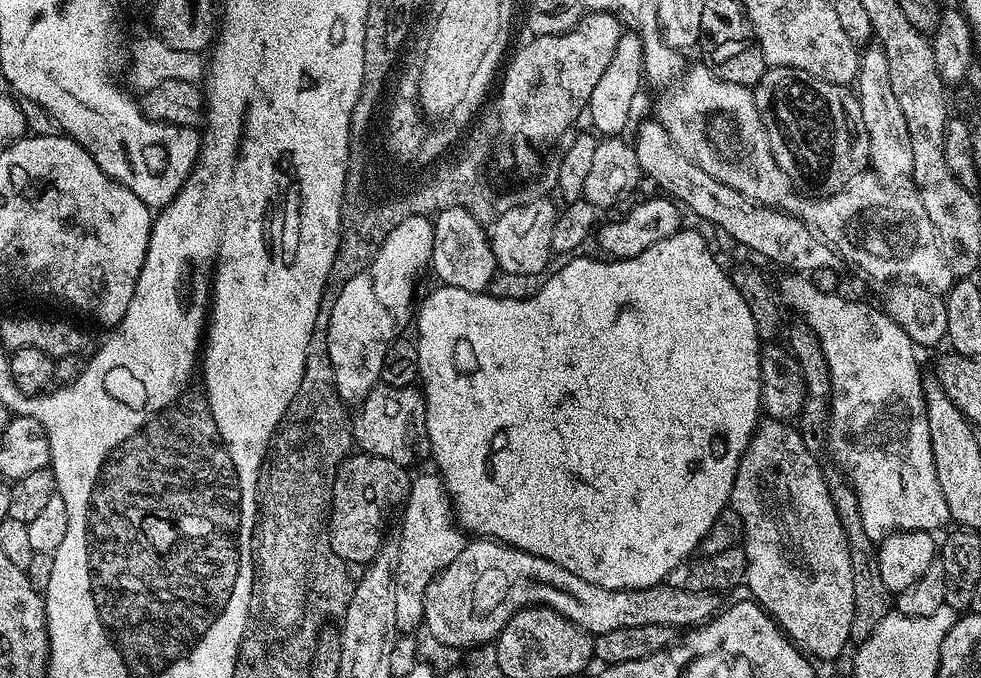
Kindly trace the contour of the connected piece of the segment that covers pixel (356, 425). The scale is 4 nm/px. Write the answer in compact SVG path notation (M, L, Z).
M379 383L375 388L369 390L367 396L359 401L356 412L356 420L351 421L350 427L354 437L354 444L361 452L368 452L378 458L390 458L390 462L400 464L406 469L413 467L412 463L420 455L429 451L428 431L426 430L426 406L424 405L423 395L415 387L395 388Z

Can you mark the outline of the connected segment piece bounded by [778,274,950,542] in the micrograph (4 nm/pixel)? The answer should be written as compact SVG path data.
M788 274L784 281L778 284L778 296L785 305L788 304L796 311L795 315L808 323L810 330L818 334L818 342L822 342L822 354L826 354L826 366L830 366L830 378L832 379L832 398L830 401L830 415L826 429L826 448L832 451L831 459L835 465L847 476L848 483L857 494L858 507L861 510L862 523L866 532L875 542L879 542L886 536L894 532L926 532L935 533L935 528L940 528L944 523L949 523L950 517L946 498L942 498L942 486L938 486L938 474L934 470L934 450L930 442L930 426L928 425L928 407L924 405L924 381L922 371L916 365L916 352L911 340L909 340L906 330L898 326L887 312L879 307L867 308L864 304L859 304L856 300L847 300L836 292L823 292L814 286L811 279L804 274Z

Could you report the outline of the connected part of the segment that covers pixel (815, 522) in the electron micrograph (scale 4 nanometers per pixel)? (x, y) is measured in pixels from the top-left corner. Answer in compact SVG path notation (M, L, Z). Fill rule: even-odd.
M773 418L765 419L757 427L734 478L730 508L740 515L740 524L744 527L742 547L748 559L746 588L752 591L749 592L751 599L809 657L817 661L836 660L843 654L844 647L850 644L849 632L854 615L854 573L850 547L847 546L847 536L839 522L835 504L831 501L821 461L816 461L801 429L792 427L796 426Z

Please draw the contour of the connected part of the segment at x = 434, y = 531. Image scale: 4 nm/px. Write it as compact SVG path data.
M437 473L416 476L408 491L402 513L402 532L398 534L399 556L395 574L396 622L406 633L423 623L425 590L442 569L454 562L467 544L467 537L455 517L454 505Z

